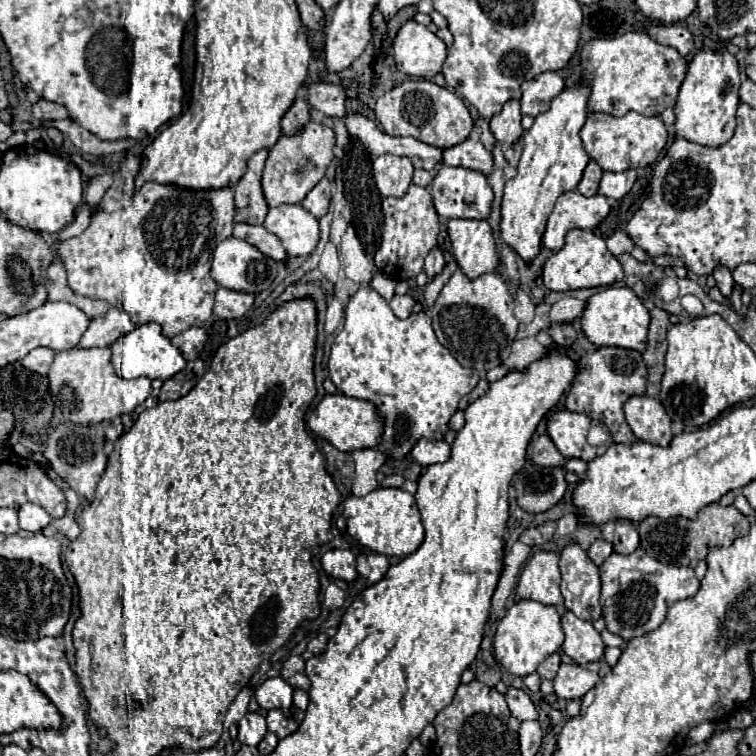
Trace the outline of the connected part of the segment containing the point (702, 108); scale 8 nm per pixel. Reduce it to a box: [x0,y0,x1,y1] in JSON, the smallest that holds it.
[676,52,740,148]

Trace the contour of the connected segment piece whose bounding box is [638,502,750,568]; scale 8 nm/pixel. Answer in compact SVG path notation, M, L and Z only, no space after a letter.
M716 502L704 506L694 520L680 518L680 516L678 518L648 516L638 524L640 546L650 556L666 564L678 564L678 566L690 566L690 568L694 568L698 560L706 558L712 546L730 546L734 540L746 536L748 530L750 530L750 522L744 514L740 514L734 506L720 506Z

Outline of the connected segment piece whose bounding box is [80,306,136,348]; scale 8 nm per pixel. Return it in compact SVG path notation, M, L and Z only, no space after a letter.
M110 308L104 316L98 316L90 322L88 330L84 332L80 346L82 348L92 348L92 346L110 346L114 344L120 336L126 336L132 332L136 324L122 312L122 308Z

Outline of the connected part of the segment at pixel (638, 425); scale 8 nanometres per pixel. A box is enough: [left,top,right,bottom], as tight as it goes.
[624,396,672,446]

